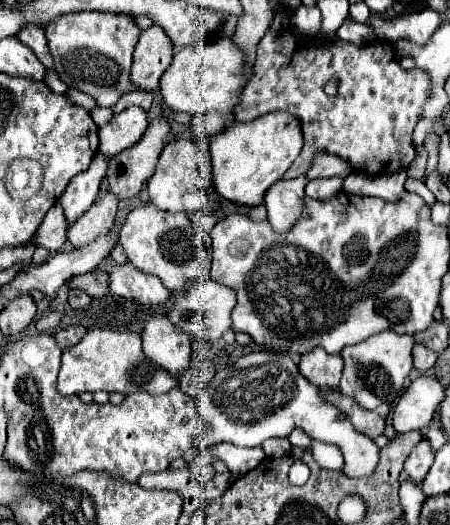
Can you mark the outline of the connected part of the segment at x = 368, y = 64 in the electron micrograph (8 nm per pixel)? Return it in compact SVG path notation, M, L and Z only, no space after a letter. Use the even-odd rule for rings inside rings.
M268 31L268 35L260 39L258 61L254 65L254 79L246 87L238 107L234 109L234 117L236 121L250 121L256 119L258 115L280 109L280 111L290 111L294 117L302 121L304 149L302 155L294 161L294 165L286 171L284 175L286 179L304 175L314 153L320 151L342 157L357 171L384 175L384 173L392 174L408 169L408 165L414 161L412 131L416 123L422 119L422 111L426 101L430 99L430 93L432 93L430 75L424 69L410 69L410 71L402 69L394 53L394 47L390 43L376 41L368 47L360 47L354 43L334 39L334 43L328 45L306 37L296 39L296 35L290 31L282 35ZM328 81L338 83L338 93L334 97L330 97L324 91Z

